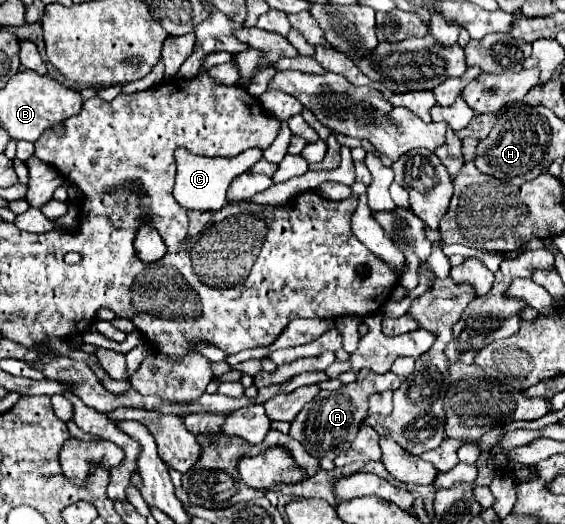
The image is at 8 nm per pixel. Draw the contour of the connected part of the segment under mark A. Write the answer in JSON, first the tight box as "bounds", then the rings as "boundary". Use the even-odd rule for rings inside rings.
{"bounds":[291,370,403,460],"boundary":[[[359,370],[357,372],[357,380],[343,386],[341,390],[333,392],[333,394],[327,394],[327,398],[323,400],[323,396],[319,394],[317,398],[313,398],[311,402],[307,402],[303,406],[303,410],[295,416],[295,420],[291,422],[291,436],[295,440],[299,440],[307,452],[311,452],[311,456],[315,458],[329,458],[329,460],[335,460],[337,454],[345,452],[359,426],[361,426],[361,420],[365,418],[365,408],[367,408],[367,396],[375,394],[375,392],[385,392],[385,390],[397,390],[403,382],[403,376],[397,376],[393,372],[385,372],[385,374],[375,374],[375,372],[369,372],[369,370]]]}

